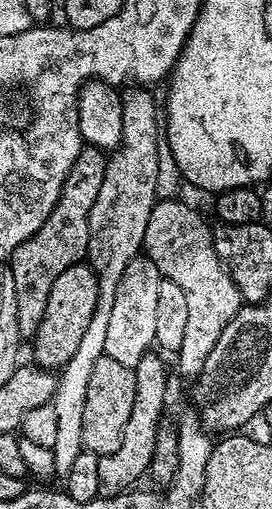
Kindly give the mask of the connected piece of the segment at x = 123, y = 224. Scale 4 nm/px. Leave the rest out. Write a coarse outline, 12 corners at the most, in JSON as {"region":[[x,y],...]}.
{"region":[[123,96],[120,146],[90,209],[98,303],[59,368],[56,475],[84,450],[82,409],[118,281],[158,201],[158,99]]}

